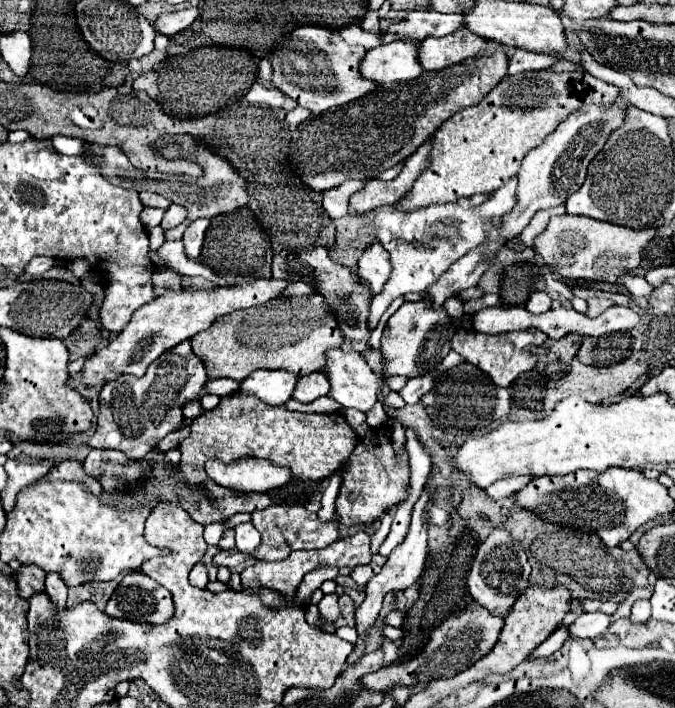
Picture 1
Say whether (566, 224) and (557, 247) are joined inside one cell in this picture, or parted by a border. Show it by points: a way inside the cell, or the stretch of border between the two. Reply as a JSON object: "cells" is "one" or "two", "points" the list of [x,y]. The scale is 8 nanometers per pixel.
{"cells":"one","points":[[551,236]]}

